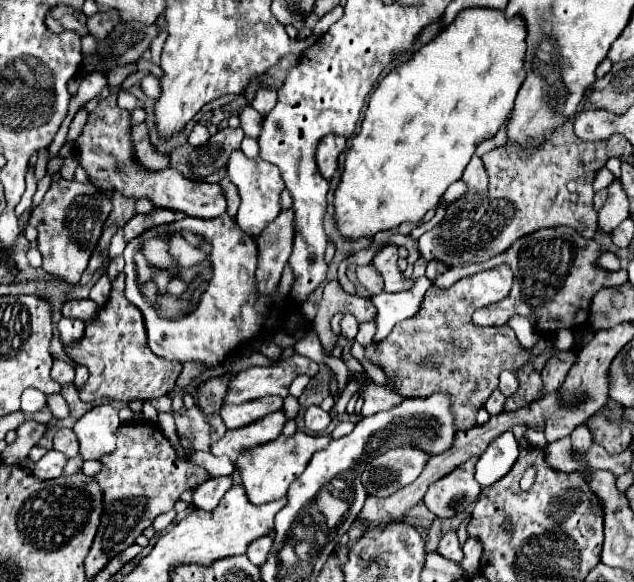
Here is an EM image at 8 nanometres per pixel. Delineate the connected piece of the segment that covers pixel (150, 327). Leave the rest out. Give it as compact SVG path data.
M227 214L203 222L201 218L185 218L183 230L195 232L203 236L205 242L211 244L211 280L207 284L207 290L203 292L197 308L181 316L179 320L161 318L157 310L145 300L145 296L139 290L137 284L137 266L133 260L133 254L137 248L141 248L143 240L147 238L133 238L125 248L125 296L131 304L135 304L145 322L147 330L147 344L153 354L177 360L177 362L199 362L207 368L219 366L229 354L233 354L243 342L249 342L251 338L263 336L267 330L279 324L279 316L275 316L281 308L285 308L289 302L277 300L277 292L273 298L259 298L255 290L255 268L257 268L257 244L251 236L243 234L235 220L231 220Z

